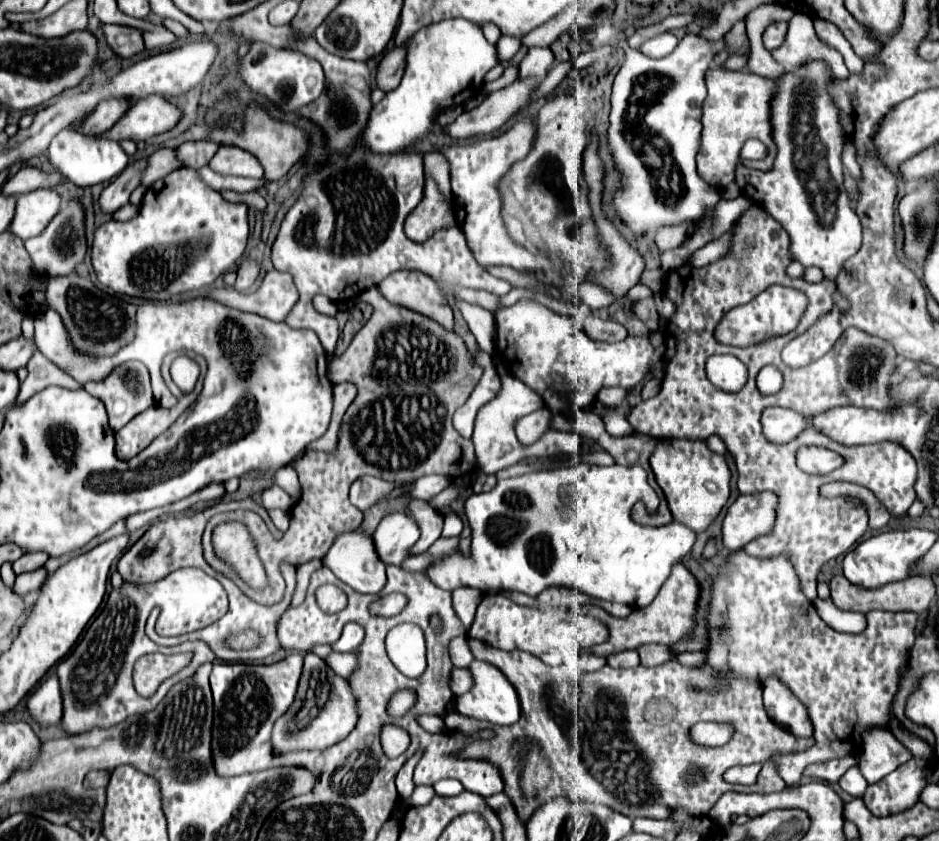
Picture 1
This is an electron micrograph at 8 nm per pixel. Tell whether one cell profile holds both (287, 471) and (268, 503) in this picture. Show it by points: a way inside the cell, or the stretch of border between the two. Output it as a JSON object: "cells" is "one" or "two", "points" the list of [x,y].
{"cells":"two","points":[[270,483],[276,485],[277,487],[280,487],[281,489],[283,489],[283,491],[287,492],[290,496],[294,498]]}

